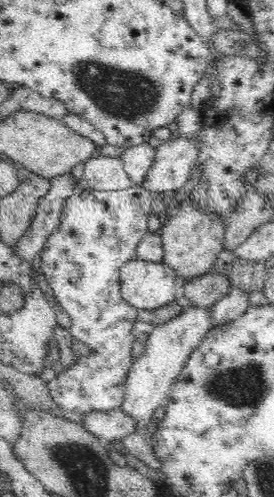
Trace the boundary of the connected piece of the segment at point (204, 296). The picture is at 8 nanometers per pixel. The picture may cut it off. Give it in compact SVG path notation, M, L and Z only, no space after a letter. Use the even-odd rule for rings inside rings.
M212 272L182 283L185 298L191 301L193 306L208 309L212 309L219 299L229 295L233 286L228 274Z

